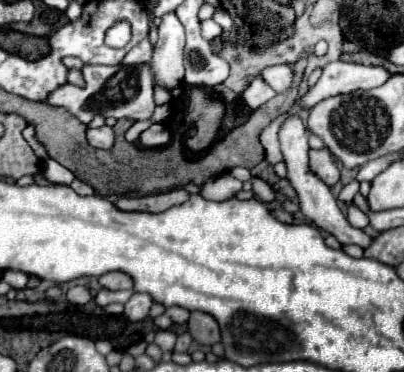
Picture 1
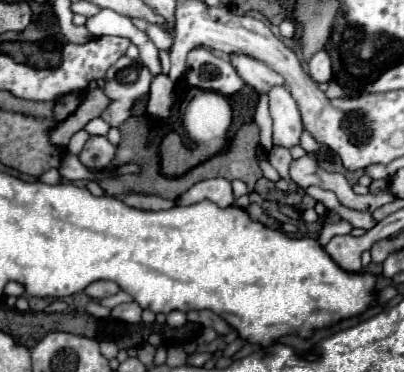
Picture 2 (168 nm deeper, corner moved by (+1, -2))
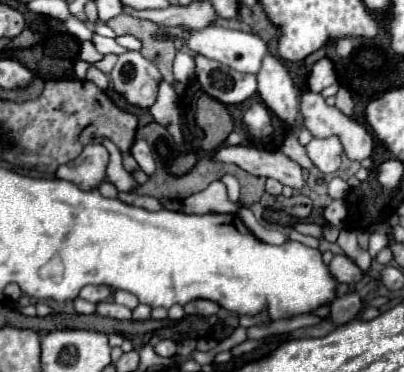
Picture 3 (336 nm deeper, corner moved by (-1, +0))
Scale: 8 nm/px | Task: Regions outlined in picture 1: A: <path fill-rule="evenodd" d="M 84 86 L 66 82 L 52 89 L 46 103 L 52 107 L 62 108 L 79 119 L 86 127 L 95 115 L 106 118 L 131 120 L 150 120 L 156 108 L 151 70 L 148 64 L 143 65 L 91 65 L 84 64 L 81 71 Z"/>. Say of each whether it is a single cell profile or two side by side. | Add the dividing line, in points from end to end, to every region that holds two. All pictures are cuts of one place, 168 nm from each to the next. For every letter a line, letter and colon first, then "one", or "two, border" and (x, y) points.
A: one

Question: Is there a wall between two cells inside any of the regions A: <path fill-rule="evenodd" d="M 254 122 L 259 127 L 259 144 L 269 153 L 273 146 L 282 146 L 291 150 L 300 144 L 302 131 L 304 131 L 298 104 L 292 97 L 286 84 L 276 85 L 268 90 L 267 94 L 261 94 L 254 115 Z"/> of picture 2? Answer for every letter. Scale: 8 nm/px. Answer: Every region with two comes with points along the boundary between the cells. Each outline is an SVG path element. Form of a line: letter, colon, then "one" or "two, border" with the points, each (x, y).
A: two, border (267, 94), (266, 102), (272, 122), (273, 145)

